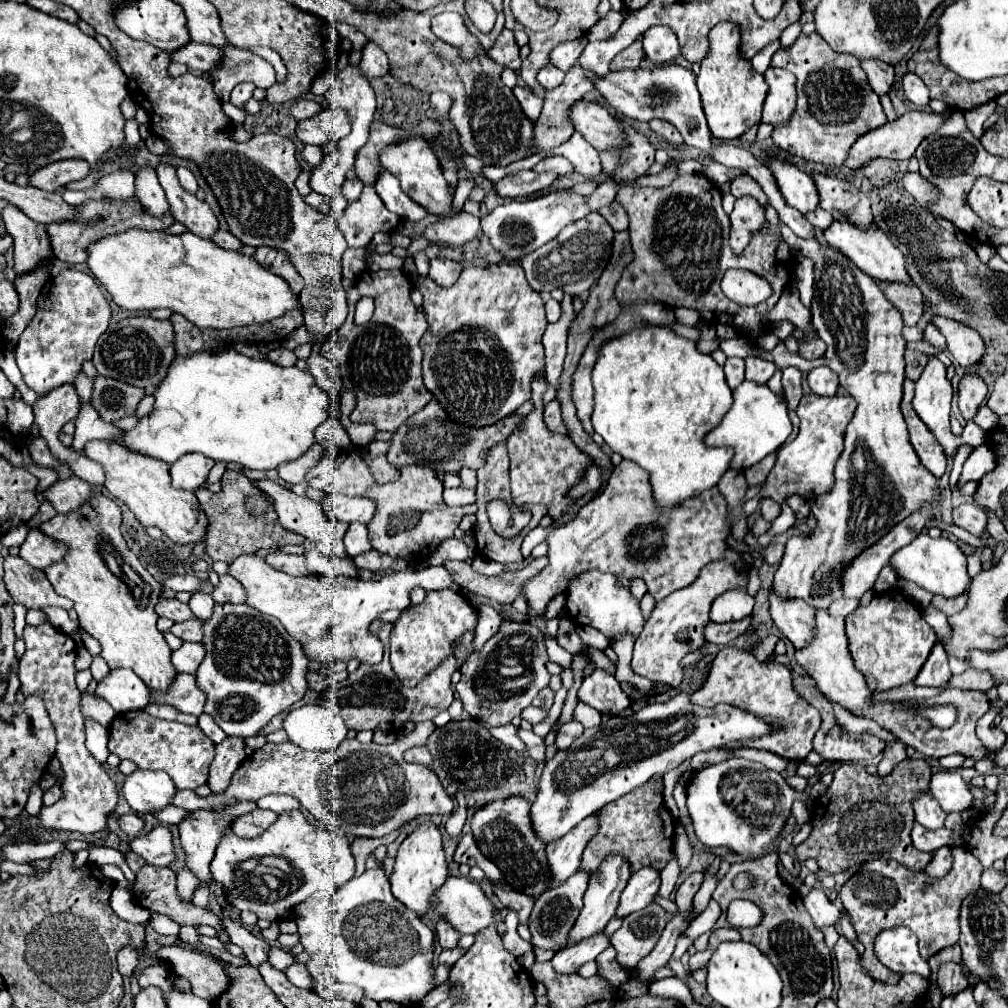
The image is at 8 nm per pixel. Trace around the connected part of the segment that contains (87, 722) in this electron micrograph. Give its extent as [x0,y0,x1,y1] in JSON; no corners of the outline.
[84,719,108,763]

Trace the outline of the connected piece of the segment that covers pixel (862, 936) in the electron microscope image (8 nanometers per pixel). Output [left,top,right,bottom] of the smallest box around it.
[840,845,984,985]

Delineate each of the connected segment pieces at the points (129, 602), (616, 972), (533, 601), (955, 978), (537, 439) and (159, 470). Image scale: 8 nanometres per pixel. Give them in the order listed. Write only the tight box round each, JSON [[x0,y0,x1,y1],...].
[[40,491,176,689],[596,947,628,987],[522,459,730,613],[936,963,968,997],[506,381,592,521],[84,439,208,543]]

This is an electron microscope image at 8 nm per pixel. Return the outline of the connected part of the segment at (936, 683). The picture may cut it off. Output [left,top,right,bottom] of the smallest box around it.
[914,643,952,687]

